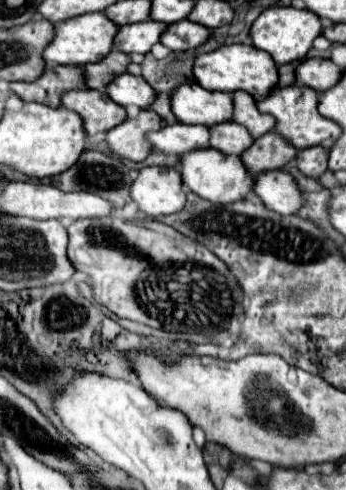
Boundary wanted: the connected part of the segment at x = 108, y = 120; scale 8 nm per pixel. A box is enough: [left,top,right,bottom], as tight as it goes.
[61,89,127,135]

